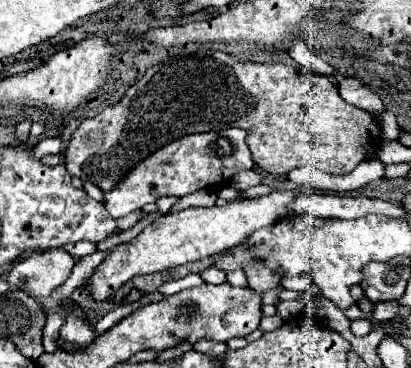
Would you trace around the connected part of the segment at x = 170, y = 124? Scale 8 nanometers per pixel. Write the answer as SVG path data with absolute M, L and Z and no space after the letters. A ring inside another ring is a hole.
M211 49L205 53L169 57L153 65L135 85L125 91L119 103L105 107L93 119L85 119L71 135L71 143L65 149L65 167L71 175L93 183L107 193L119 181L123 181L123 177L137 167L137 163L159 151L159 147L191 133L219 131L227 127L241 127L249 131L247 145L253 161L259 169L271 175L285 175L303 165L311 165L325 173L339 173L341 169L349 173L361 161L375 157L377 139L381 135L377 119L371 113L343 101L337 87L325 75L297 75L293 67L283 63L243 63L235 61L227 53Z

